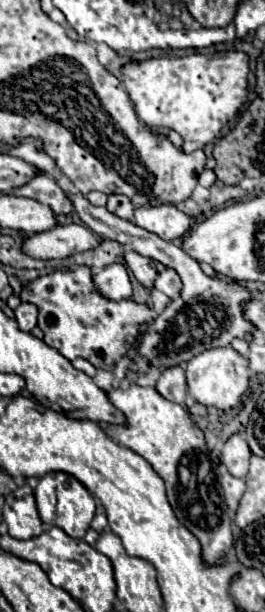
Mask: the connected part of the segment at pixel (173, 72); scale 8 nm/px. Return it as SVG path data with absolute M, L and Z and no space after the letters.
M238 50L212 54L188 54L180 58L148 58L132 60L122 66L122 86L126 88L136 116L148 128L170 128L184 138L184 152L194 152L212 142L220 130L238 114L248 96L248 56Z

